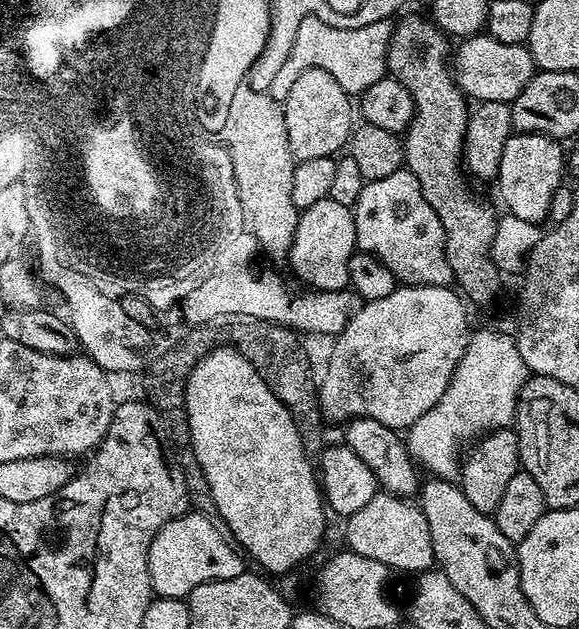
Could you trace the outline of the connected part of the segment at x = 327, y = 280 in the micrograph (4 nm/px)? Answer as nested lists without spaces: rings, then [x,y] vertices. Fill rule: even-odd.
[[[320,199],[297,216],[297,228],[287,262],[306,288],[315,291],[343,290],[349,287],[349,262],[359,250],[355,237],[353,208],[334,199]]]

